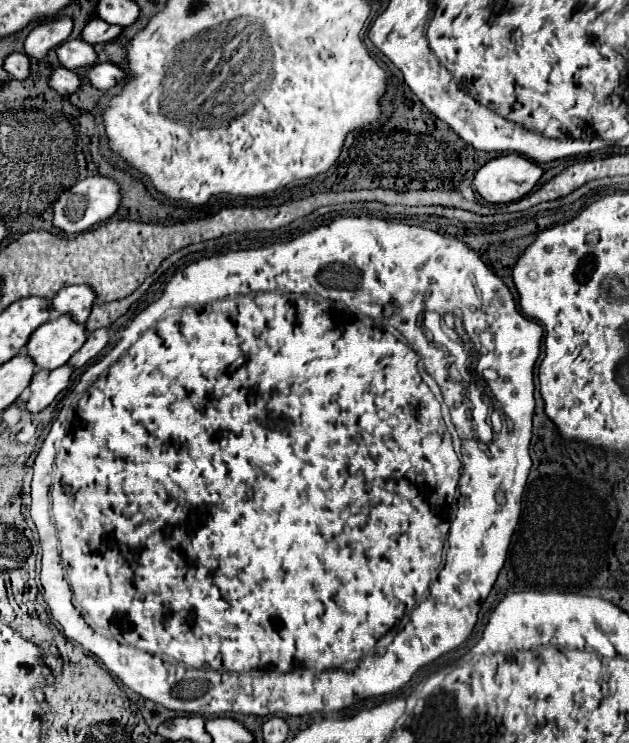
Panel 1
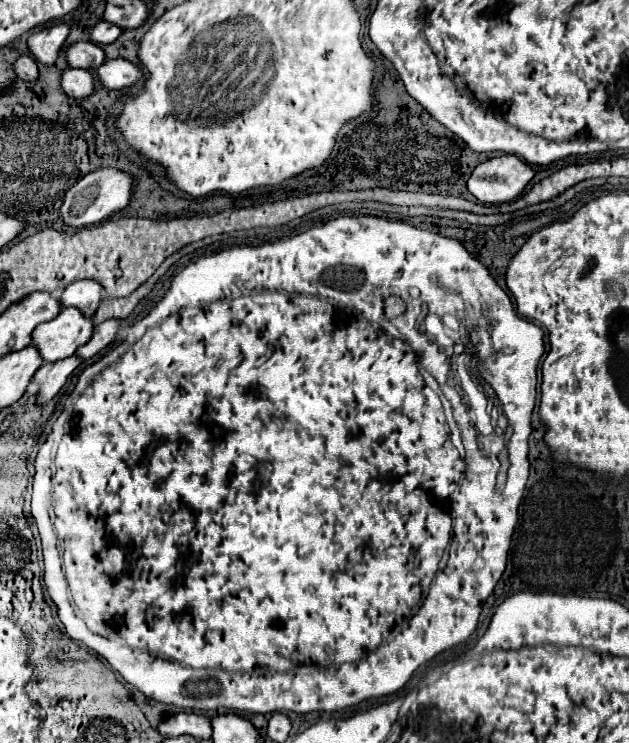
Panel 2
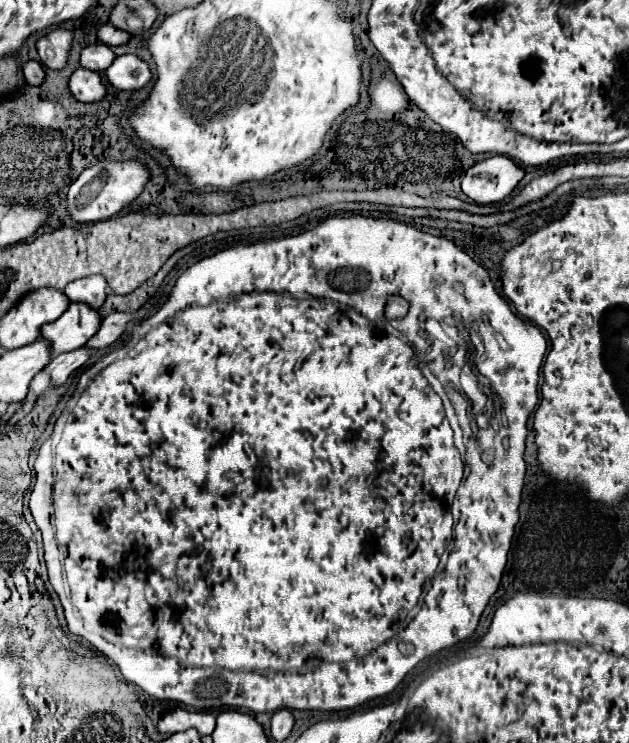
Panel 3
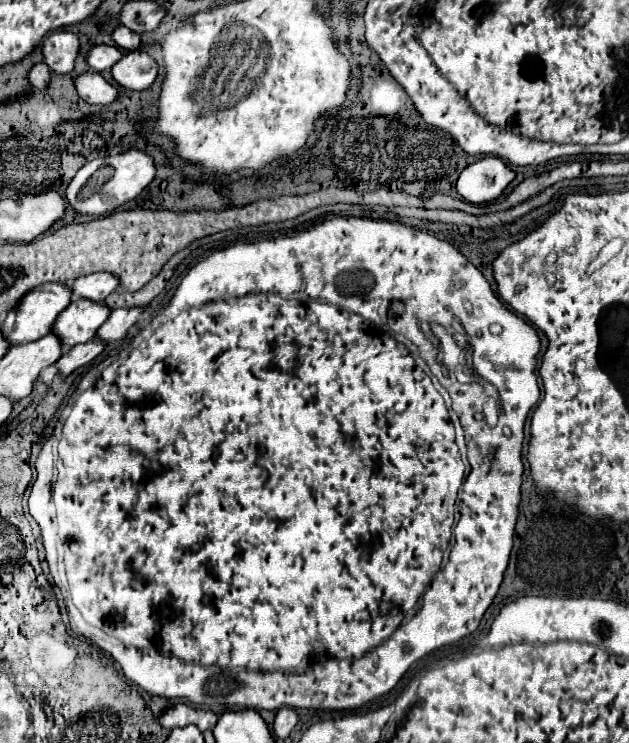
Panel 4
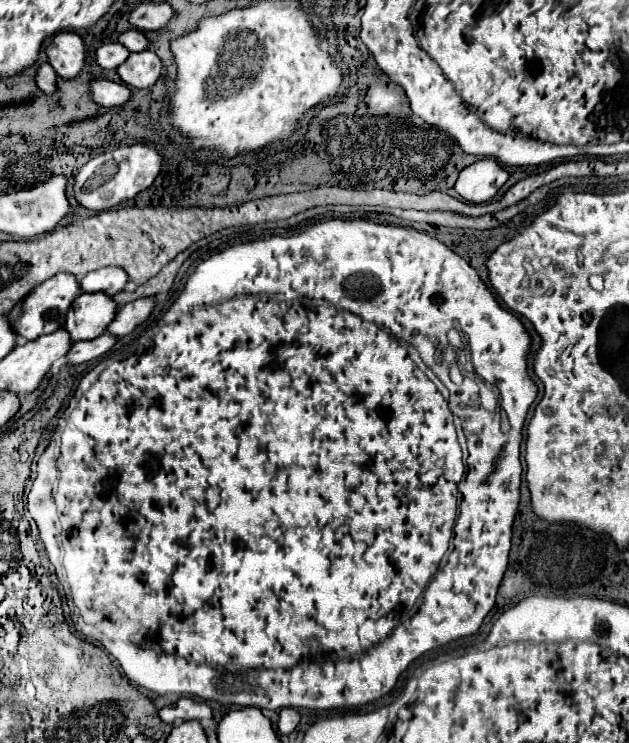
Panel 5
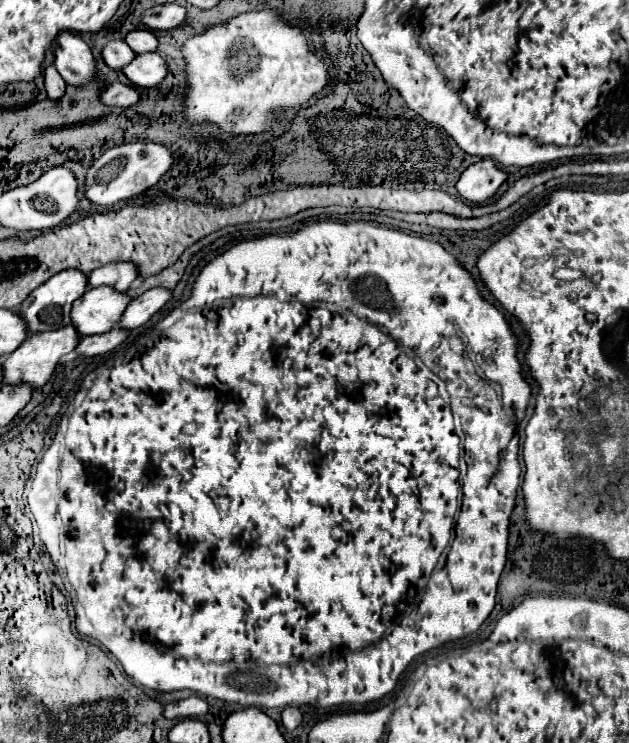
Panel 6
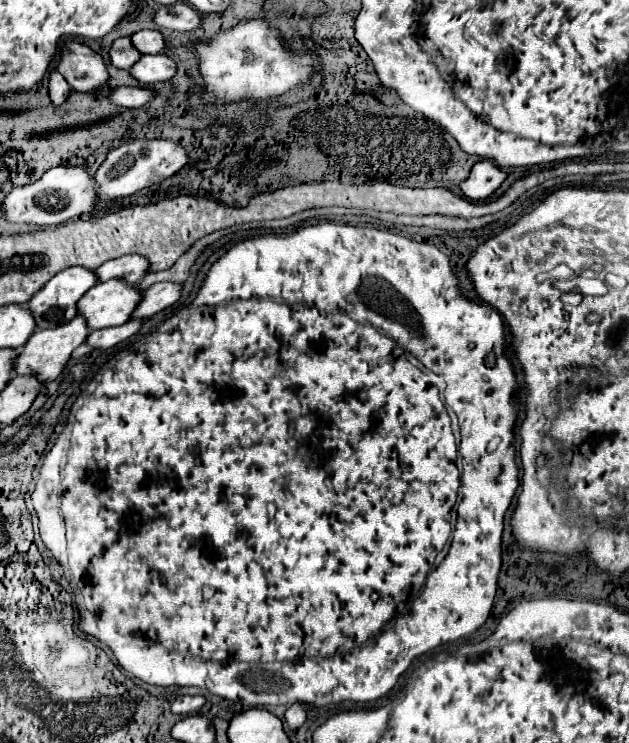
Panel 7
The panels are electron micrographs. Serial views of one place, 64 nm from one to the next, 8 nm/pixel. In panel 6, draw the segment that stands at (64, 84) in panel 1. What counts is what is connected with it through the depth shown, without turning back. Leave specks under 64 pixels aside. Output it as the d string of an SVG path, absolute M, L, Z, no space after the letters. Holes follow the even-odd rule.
M120 82L110 84L104 92L102 92L102 102L108 106L120 106L120 108L128 108L134 106L140 100L140 92L134 86L126 86Z

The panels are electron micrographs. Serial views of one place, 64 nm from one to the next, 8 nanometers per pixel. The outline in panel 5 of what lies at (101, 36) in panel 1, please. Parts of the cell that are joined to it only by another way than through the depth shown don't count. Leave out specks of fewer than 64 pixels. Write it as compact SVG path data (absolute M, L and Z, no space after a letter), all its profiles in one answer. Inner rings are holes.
M136 28L120 34L118 42L124 44L130 52L142 52L142 50L146 50L148 44L150 44L150 40L146 38L146 34L144 34L142 30L136 30Z

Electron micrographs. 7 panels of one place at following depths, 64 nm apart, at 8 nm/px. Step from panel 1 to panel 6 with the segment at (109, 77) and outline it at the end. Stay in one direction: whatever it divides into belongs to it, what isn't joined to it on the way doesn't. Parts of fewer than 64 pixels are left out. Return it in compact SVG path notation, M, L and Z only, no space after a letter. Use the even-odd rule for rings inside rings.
M150 52L150 54L138 54L128 66L122 68L122 72L132 84L140 88L150 88L166 78L168 66L160 54Z

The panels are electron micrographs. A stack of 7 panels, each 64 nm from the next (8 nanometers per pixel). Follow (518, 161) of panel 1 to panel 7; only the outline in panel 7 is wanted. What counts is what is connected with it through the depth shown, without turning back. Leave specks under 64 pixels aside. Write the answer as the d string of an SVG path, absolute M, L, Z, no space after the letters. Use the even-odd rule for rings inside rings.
M482 160L472 166L470 176L460 184L460 188L470 200L484 200L504 182L504 178L506 174L498 166L490 160Z

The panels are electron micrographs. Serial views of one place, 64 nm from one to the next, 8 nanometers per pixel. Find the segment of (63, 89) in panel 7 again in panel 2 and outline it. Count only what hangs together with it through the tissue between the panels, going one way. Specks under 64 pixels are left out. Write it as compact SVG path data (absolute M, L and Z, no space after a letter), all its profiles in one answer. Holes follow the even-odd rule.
M28 56L18 58L16 64L14 64L14 70L16 70L18 78L22 78L26 82L38 80L38 66L36 66L36 60L34 58L28 58Z

